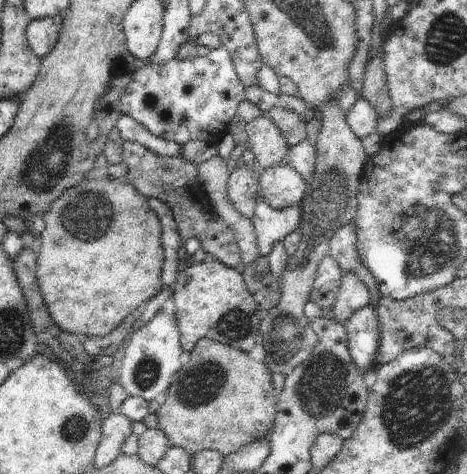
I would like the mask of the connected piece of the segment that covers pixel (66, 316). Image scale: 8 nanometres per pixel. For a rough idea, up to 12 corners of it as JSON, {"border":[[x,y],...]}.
{"border":[[86,179],[43,217],[36,277],[68,333],[160,293],[148,198]]}

